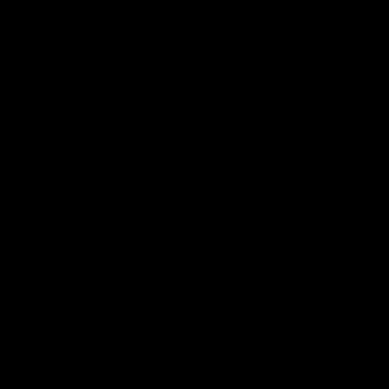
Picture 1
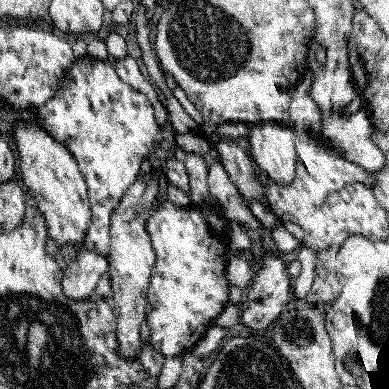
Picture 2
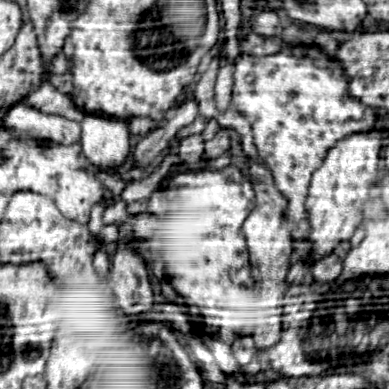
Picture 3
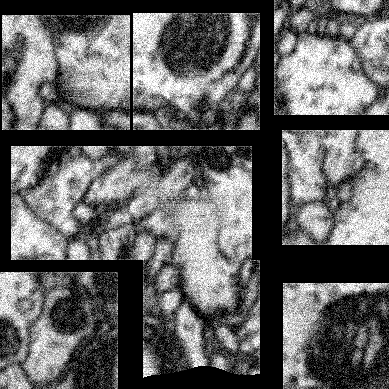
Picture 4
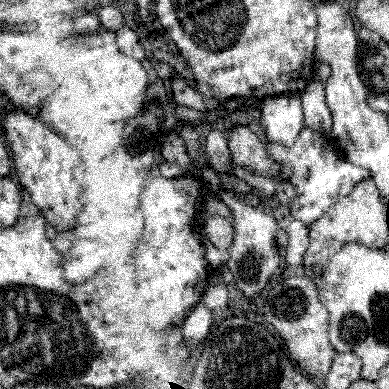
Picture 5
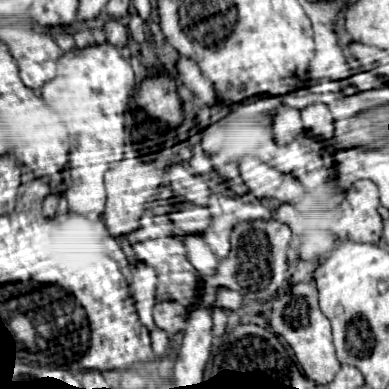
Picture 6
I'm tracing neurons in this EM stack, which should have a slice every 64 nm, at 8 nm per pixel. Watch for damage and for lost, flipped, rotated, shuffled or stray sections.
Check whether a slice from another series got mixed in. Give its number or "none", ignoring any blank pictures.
none

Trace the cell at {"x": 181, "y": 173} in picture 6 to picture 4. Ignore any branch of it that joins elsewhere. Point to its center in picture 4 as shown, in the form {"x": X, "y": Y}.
{"x": 181, "y": 172}

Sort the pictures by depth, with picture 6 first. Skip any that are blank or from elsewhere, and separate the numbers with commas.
6, 4, 5, 2, 3

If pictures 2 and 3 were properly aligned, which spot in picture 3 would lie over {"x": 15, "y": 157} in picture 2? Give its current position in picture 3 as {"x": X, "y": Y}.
{"x": 385, "y": 150}

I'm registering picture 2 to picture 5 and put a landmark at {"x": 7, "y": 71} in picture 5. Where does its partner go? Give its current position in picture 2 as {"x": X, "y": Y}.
{"x": 19, "y": 65}

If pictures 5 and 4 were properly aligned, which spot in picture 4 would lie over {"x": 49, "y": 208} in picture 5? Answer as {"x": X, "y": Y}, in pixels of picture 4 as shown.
{"x": 350, "y": 175}

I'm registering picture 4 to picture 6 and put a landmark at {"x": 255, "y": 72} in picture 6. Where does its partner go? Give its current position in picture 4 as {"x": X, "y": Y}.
{"x": 111, "y": 83}

